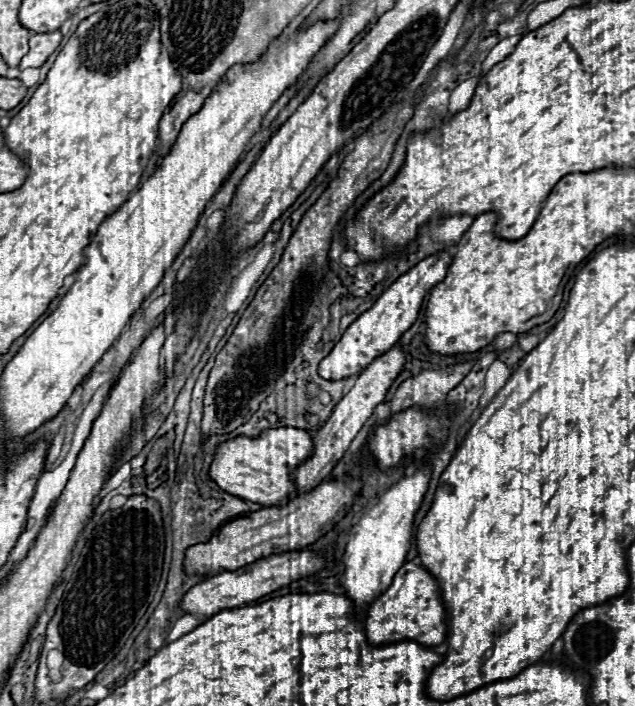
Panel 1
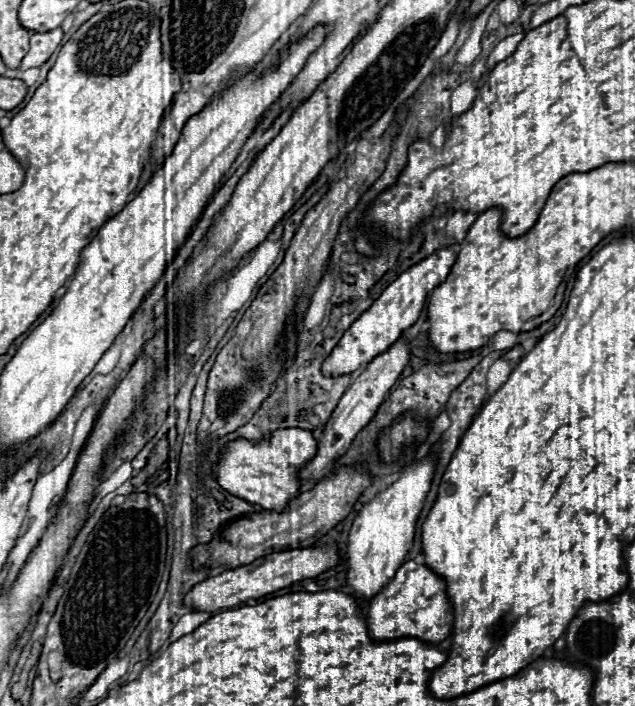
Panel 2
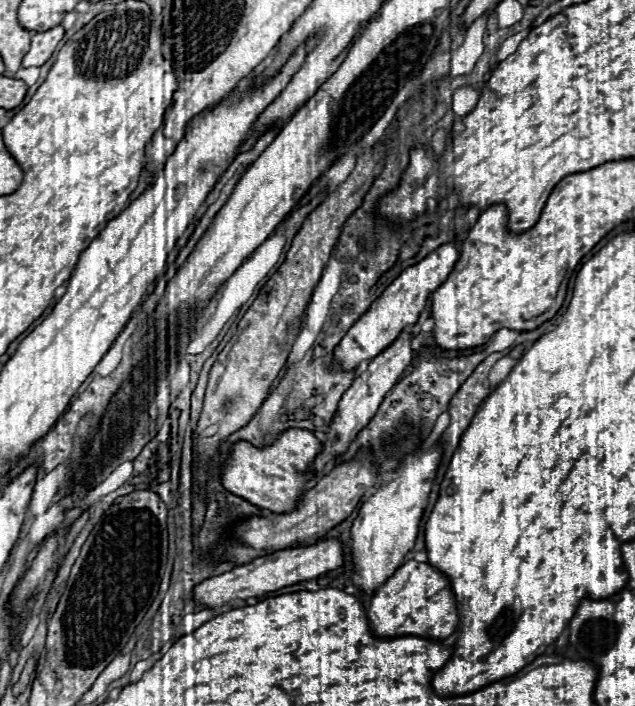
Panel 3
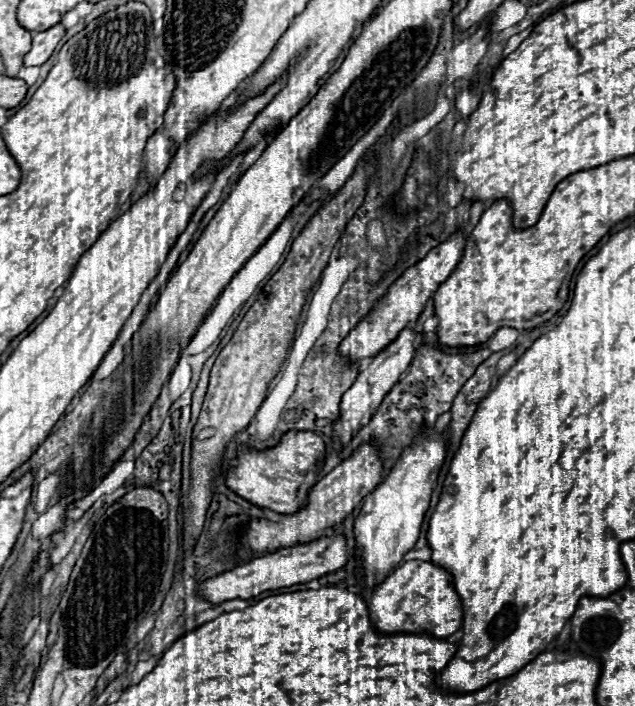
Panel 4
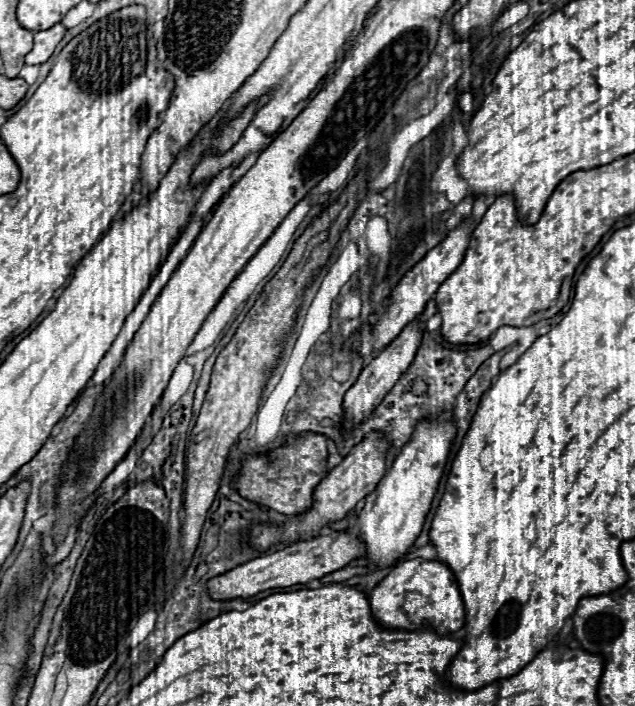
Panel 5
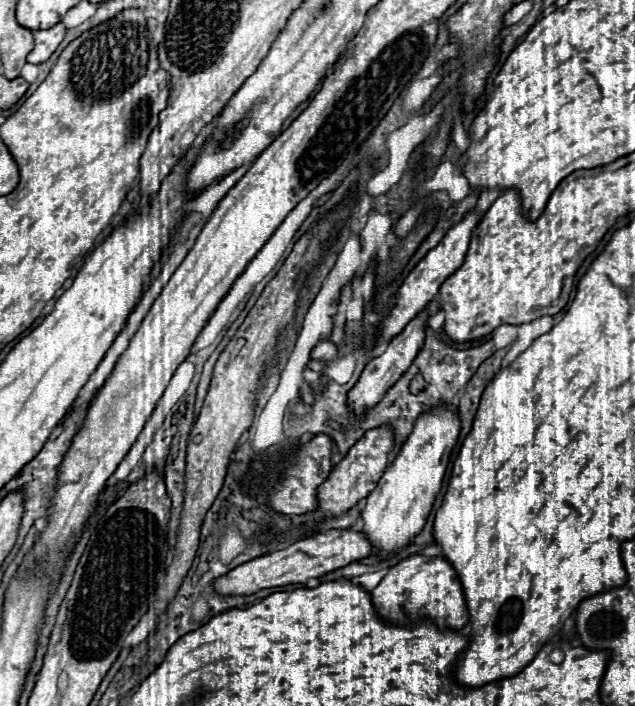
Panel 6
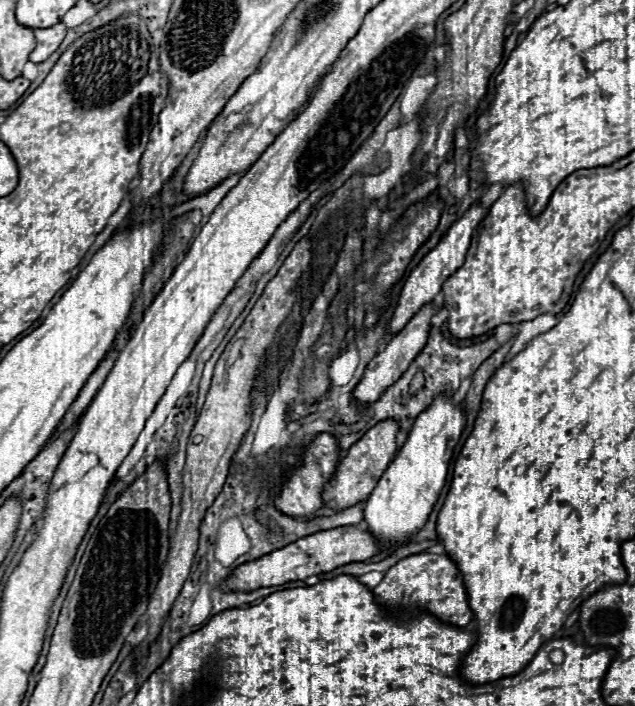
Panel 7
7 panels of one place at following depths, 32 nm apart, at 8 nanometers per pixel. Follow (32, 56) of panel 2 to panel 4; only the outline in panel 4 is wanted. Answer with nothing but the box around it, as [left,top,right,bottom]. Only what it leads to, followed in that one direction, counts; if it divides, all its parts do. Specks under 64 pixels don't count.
[24,24,66,66]

